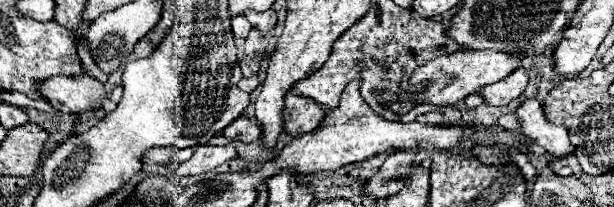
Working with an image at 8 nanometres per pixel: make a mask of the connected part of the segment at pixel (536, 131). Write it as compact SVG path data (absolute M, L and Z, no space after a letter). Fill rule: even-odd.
M538 99L522 101L520 107L516 109L516 117L522 127L522 133L528 135L534 143L542 145L550 153L550 157L546 157L546 159L542 157L542 161L538 161L538 165L540 165L538 169L548 165L552 159L570 155L574 151L572 143L568 141L568 131L546 119L544 109L538 103Z

